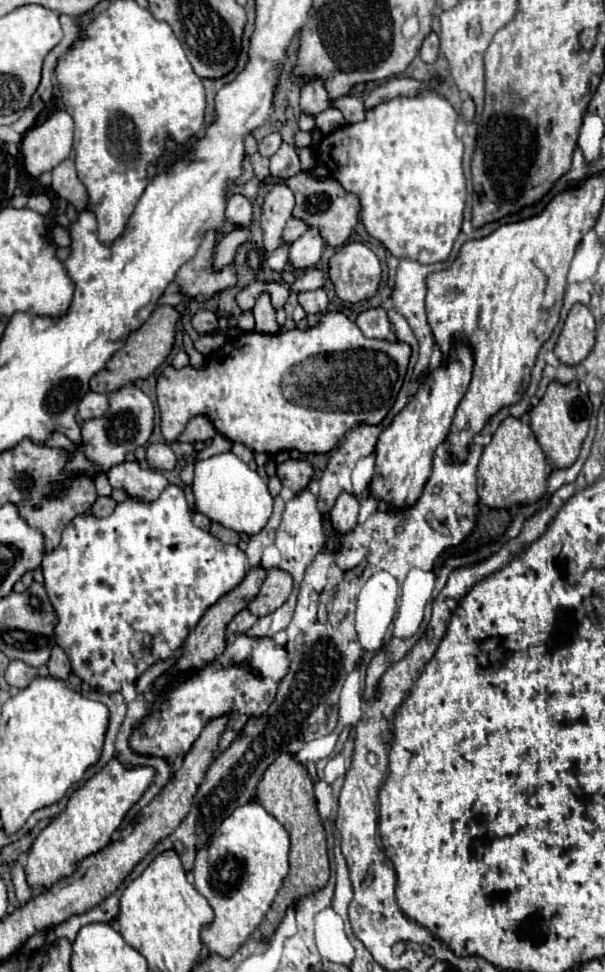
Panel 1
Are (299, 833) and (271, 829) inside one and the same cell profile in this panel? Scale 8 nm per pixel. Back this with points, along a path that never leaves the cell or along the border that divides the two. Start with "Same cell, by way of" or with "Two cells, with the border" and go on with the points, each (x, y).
Two cells, with the border (256, 799), (276, 821), (282, 824), (290, 838), (289, 871), (283, 880), (282, 887), (280, 887), (278, 894), (275, 896), (272, 906), (268, 909)

